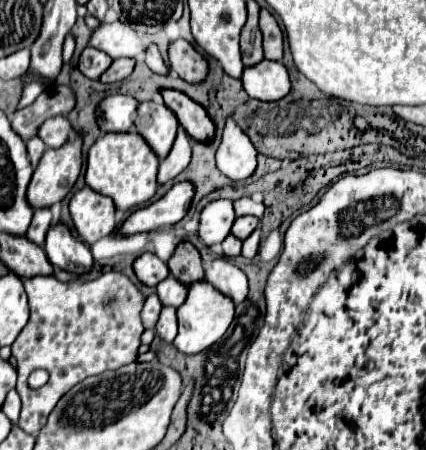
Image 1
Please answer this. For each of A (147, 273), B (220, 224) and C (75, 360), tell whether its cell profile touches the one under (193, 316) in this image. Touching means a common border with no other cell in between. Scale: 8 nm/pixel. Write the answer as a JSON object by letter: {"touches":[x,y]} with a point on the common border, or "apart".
{"A":"apart","B":"apart","C":"apart"}

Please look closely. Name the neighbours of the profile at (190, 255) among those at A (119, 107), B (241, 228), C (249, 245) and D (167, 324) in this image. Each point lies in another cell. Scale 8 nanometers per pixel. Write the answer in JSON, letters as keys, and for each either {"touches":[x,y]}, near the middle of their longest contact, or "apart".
{"A":"apart","B":"apart","C":"apart","D":"apart"}

